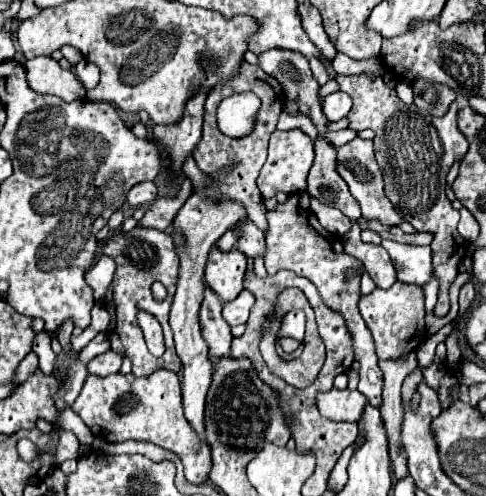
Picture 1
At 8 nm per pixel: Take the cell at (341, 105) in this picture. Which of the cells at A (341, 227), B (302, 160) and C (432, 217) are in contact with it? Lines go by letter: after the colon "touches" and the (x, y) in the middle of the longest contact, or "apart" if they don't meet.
A: apart
B: apart
C: touches (351, 99)

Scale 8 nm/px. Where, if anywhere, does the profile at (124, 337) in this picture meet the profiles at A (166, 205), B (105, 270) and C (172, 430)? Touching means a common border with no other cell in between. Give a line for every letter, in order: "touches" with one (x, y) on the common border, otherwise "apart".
A: touches (151, 226)
B: touches (113, 274)
C: touches (153, 371)

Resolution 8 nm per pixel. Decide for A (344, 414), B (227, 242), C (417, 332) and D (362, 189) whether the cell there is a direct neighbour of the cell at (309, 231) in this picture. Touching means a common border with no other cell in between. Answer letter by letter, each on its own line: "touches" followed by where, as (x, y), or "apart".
A: touches (362, 394)
B: apart
C: touches (367, 329)
D: apart

